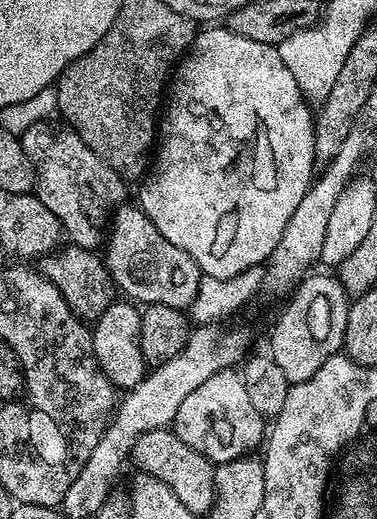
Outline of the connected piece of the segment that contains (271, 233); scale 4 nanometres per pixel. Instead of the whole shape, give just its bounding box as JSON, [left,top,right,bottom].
[137,25,316,279]

